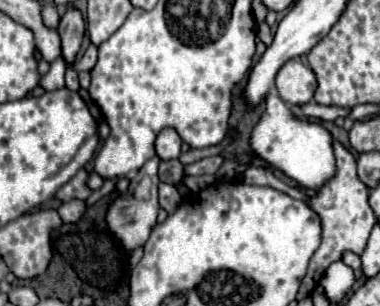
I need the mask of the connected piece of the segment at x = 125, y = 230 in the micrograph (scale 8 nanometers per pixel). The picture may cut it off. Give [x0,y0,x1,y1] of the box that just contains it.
[106,157,160,251]

